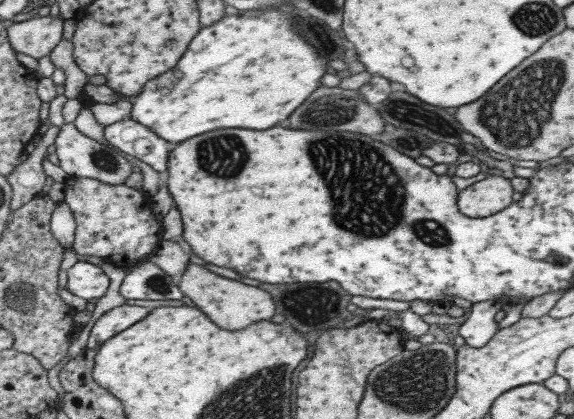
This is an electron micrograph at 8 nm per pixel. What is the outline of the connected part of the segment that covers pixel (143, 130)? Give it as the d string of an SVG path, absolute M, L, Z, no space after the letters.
M120 120L107 125L103 129L104 139L116 149L120 149L126 155L136 157L143 161L154 171L162 173L162 183L166 181L166 163L168 157L168 143L154 135L147 127L132 121Z

